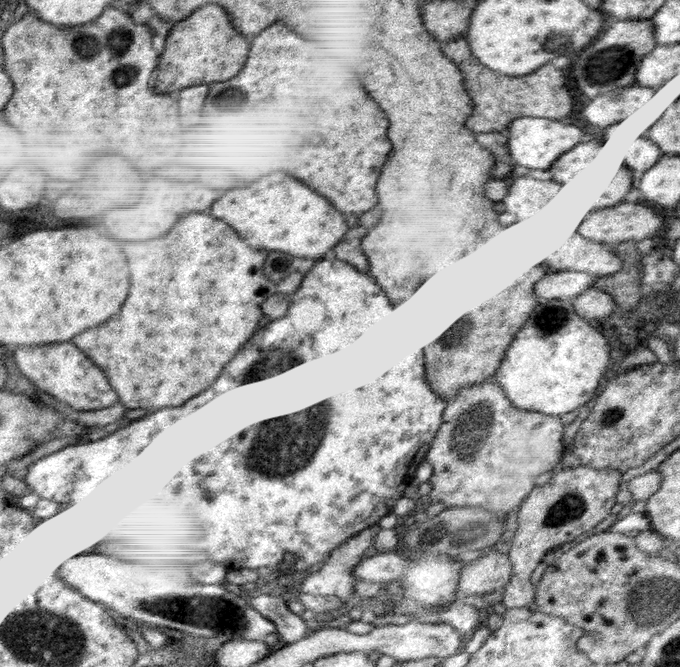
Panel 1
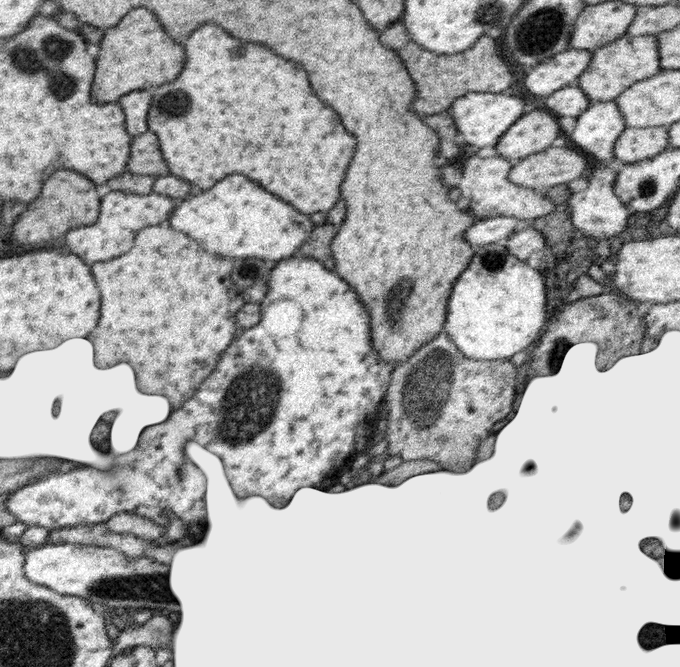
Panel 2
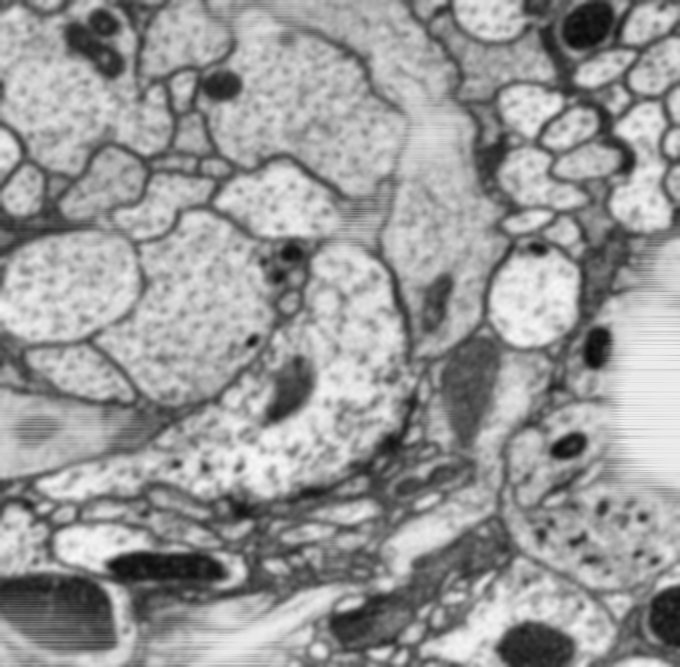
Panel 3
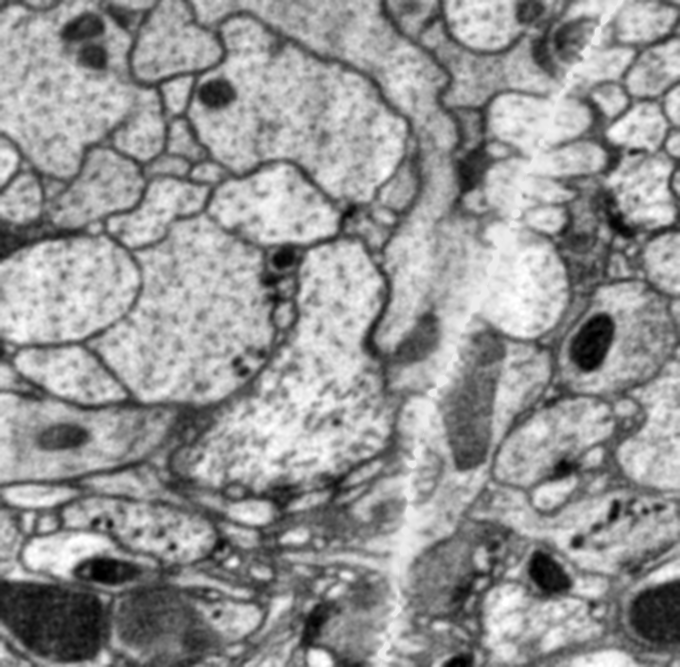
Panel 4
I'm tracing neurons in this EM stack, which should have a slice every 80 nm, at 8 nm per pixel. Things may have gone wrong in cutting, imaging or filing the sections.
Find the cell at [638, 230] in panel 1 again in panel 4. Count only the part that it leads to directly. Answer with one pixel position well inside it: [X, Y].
[582, 158]

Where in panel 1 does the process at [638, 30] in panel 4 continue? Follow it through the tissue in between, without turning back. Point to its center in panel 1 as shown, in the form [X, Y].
[666, 65]

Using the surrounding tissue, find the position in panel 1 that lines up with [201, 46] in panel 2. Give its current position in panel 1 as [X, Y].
[261, 44]

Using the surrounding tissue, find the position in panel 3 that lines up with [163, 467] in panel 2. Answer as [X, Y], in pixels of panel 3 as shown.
[203, 448]

